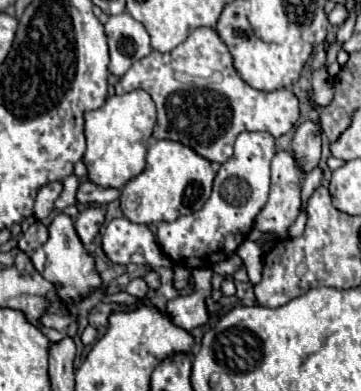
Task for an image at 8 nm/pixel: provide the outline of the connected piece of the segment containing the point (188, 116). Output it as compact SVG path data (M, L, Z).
M195 28L189 34L189 38L183 44L179 44L173 52L163 54L163 52L153 50L149 56L137 60L115 84L117 94L125 94L131 90L145 90L151 94L157 106L157 124L153 130L155 138L169 138L185 146L191 146L197 154L201 154L213 164L223 164L231 158L233 142L243 130L263 130L279 138L287 134L299 120L299 102L297 102L297 96L289 88L261 92L261 90L251 88L247 82L243 82L243 78L237 74L233 66L231 52L227 50L227 46L223 44L223 40L213 28Z

